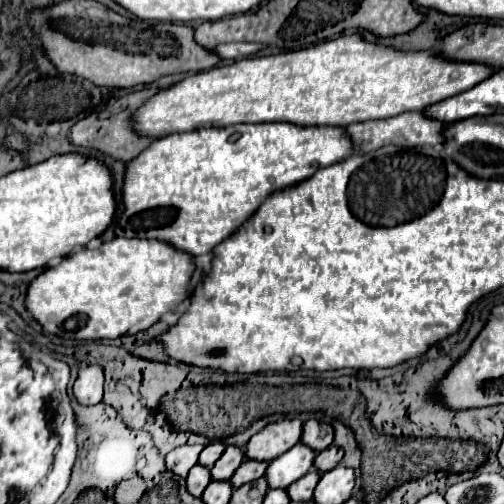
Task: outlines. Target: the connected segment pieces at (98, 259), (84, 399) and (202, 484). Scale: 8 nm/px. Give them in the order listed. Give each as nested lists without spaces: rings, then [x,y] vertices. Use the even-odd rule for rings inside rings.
[[[114,239],[100,249],[80,249],[66,257],[58,267],[40,273],[28,287],[28,311],[48,333],[72,339],[116,339],[122,335],[136,335],[146,331],[162,319],[164,313],[176,309],[192,295],[190,283],[198,271],[194,257],[164,245],[164,241],[132,241]]]
[[[86,365],[80,369],[72,391],[82,405],[94,405],[102,401],[102,389],[104,389],[104,369],[100,369],[100,365]]]
[[[196,463],[196,465],[190,469],[188,477],[186,477],[188,491],[190,491],[192,495],[196,495],[196,497],[200,497],[200,495],[204,493],[204,489],[208,487],[208,483],[210,483],[210,481],[212,481],[210,469],[208,469],[208,467],[204,467],[204,465],[200,465],[200,463]]]

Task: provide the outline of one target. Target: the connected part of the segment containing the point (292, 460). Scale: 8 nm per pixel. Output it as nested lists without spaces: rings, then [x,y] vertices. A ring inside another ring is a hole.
[[[304,443],[294,445],[290,451],[280,455],[278,459],[270,461],[268,471],[266,471],[268,487],[270,489],[290,487],[296,479],[300,479],[300,477],[304,477],[308,473],[308,469],[312,467],[316,455],[318,453],[312,451],[312,449],[306,449]]]

